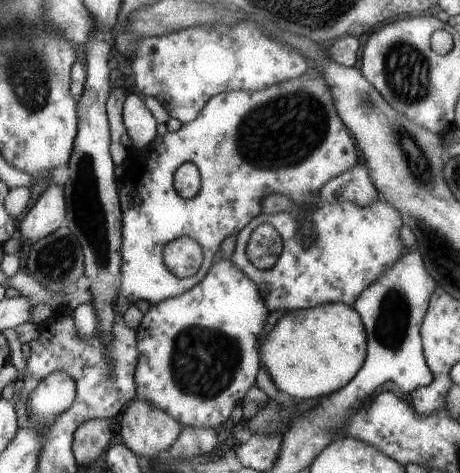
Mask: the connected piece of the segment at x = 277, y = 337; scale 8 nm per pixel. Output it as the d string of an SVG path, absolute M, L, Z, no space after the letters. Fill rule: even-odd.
M347 304L287 310L262 339L262 363L275 385L296 402L326 396L353 379L365 363L365 332L362 318Z

